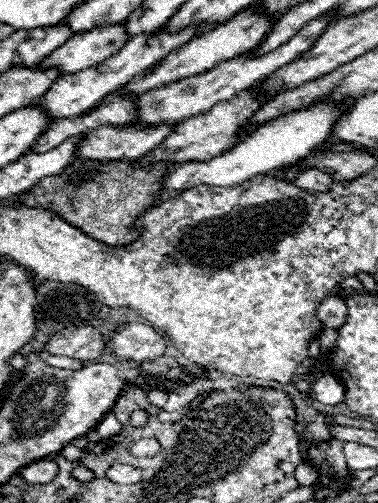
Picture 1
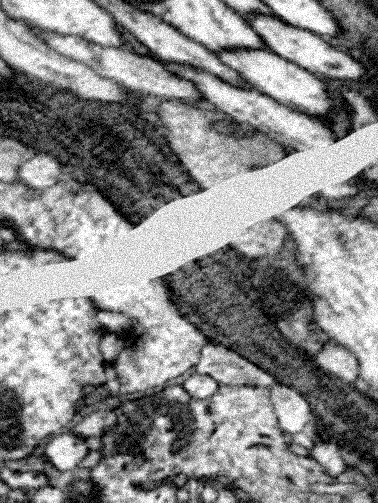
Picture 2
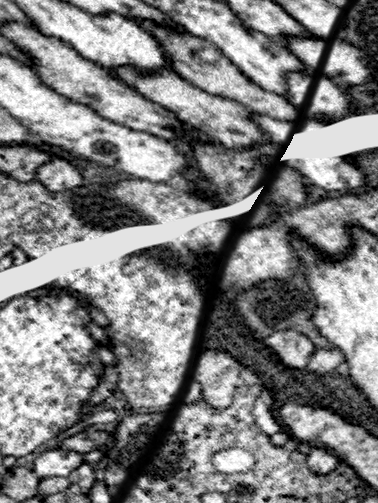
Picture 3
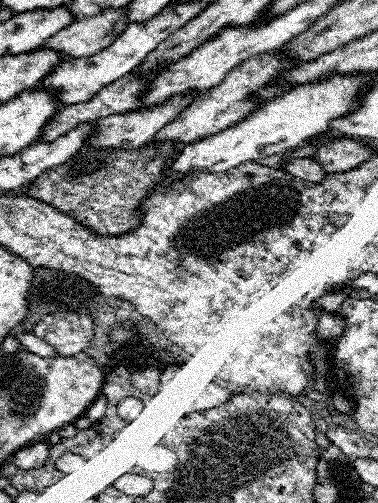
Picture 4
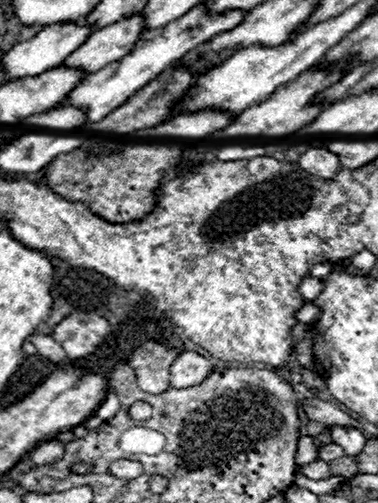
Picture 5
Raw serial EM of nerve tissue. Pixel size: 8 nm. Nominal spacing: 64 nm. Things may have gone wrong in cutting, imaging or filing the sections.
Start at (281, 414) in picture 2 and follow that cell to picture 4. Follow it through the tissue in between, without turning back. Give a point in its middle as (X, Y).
(97, 414)

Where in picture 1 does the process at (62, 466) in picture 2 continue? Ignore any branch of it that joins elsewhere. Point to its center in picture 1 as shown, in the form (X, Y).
(358, 457)

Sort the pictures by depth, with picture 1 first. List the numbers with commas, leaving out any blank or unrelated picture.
1, 4, 5, 3, 2

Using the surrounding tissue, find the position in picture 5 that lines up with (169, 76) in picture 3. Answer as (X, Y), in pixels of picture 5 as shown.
(212, 102)

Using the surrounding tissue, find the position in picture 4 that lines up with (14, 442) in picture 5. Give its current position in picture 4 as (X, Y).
(3, 437)

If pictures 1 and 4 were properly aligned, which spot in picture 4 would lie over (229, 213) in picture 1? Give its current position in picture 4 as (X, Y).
(218, 202)

